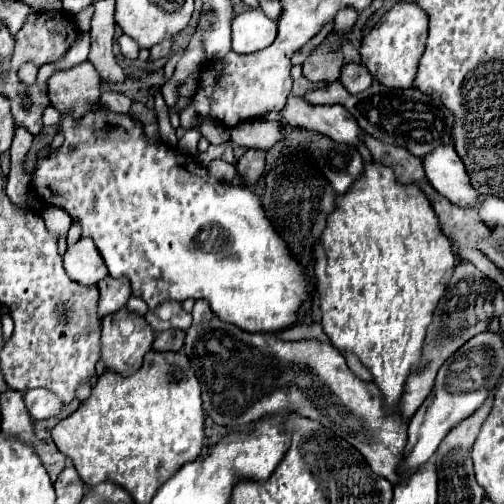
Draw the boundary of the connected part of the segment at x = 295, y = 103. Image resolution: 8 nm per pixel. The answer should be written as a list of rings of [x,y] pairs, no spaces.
[[[292,94],[288,96],[282,110],[270,110],[256,120],[282,122],[284,126],[314,130],[334,138],[336,142],[346,142],[348,146],[356,146],[362,142],[358,122],[342,106],[316,106],[306,102],[306,98]]]

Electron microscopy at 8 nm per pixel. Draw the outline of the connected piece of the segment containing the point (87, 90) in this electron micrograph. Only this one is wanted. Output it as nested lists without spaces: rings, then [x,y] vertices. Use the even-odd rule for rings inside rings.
[[[82,62],[70,70],[58,70],[48,80],[48,96],[52,106],[62,114],[82,118],[86,110],[100,104],[100,76],[90,62]]]

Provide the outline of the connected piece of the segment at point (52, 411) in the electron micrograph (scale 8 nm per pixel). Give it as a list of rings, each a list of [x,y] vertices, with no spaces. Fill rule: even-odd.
[[[42,388],[28,390],[24,394],[24,404],[32,420],[46,420],[56,416],[62,410],[62,404],[58,402],[58,398],[54,398],[50,390],[42,390]]]

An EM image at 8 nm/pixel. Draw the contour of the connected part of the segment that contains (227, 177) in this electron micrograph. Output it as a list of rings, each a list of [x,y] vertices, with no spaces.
[[[212,160],[208,166],[208,172],[214,174],[214,178],[224,180],[224,182],[230,182],[236,176],[236,168],[224,160]]]

